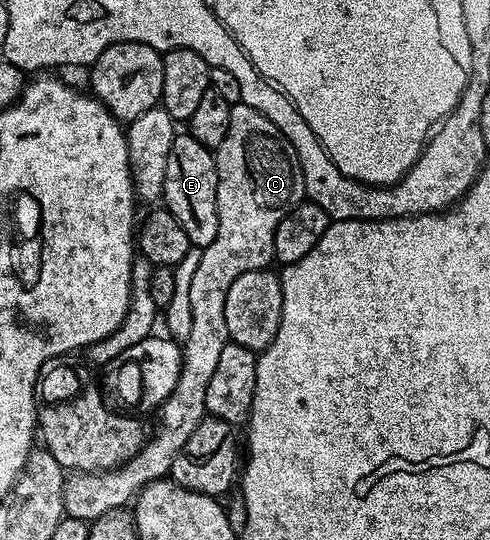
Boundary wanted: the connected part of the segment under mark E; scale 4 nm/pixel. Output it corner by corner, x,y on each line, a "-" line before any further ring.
177,132
174,139
174,147
170,147
170,159
166,163
166,183
164,184
163,204
174,215
183,231
189,236
192,247
204,250
207,245
214,243
218,235
218,171
216,170
216,158
213,150
206,148
198,139
192,137
191,132

